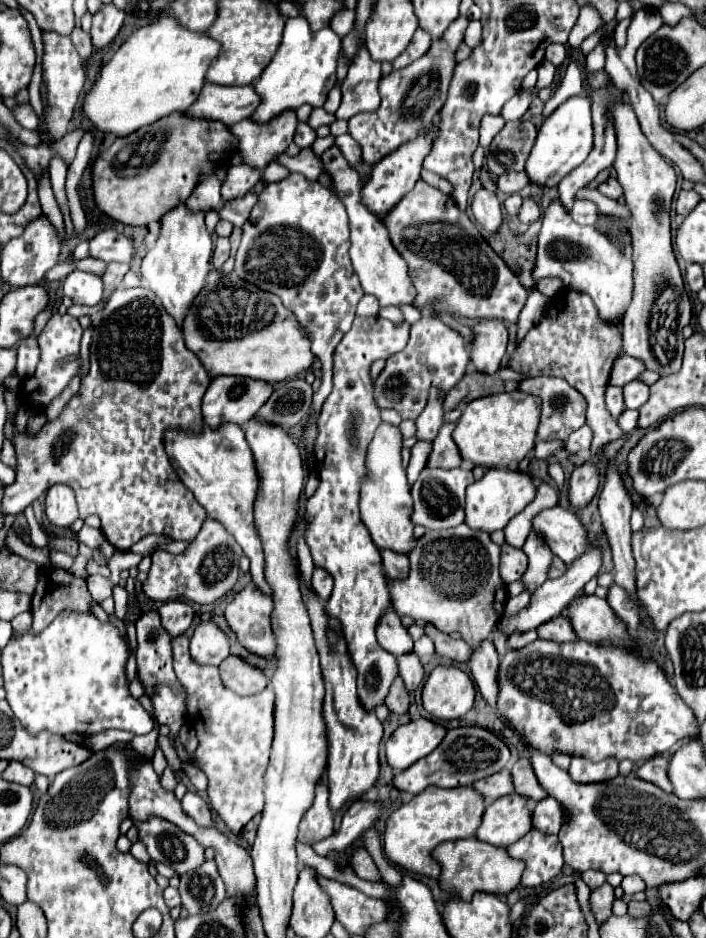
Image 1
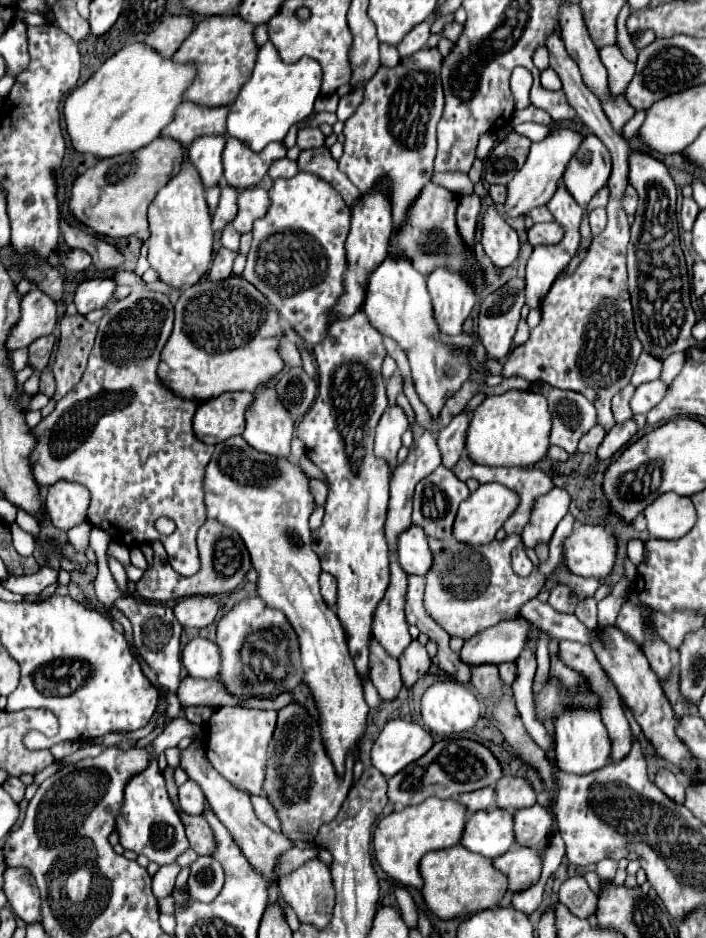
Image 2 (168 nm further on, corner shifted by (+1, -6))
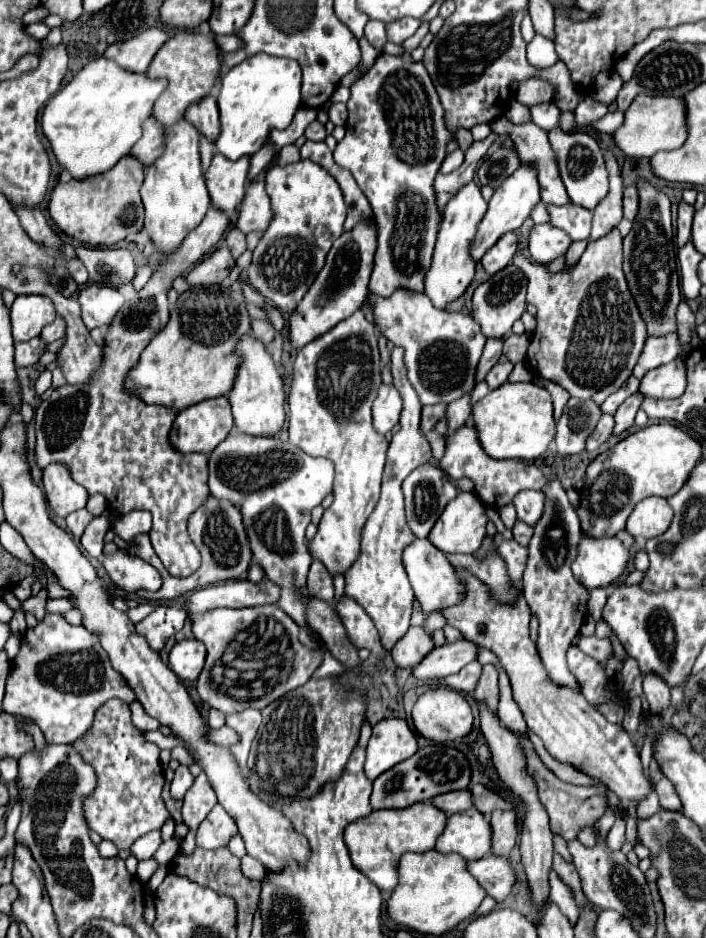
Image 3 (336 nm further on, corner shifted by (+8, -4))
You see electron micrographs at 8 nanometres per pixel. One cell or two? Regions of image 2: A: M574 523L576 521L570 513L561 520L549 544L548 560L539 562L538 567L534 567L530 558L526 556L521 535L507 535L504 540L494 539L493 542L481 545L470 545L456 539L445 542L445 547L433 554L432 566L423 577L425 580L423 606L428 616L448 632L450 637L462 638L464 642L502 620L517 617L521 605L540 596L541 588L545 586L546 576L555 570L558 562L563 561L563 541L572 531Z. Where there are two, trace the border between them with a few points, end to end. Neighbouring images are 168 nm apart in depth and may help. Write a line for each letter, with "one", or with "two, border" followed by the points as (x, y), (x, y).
A: two, border (521, 544), (510, 553), (511, 569), (518, 575), (527, 576), (534, 567)

